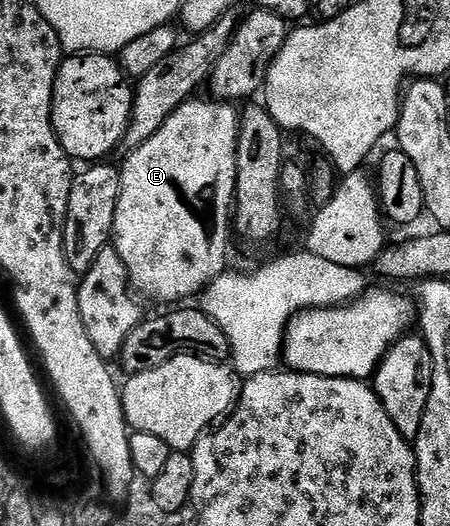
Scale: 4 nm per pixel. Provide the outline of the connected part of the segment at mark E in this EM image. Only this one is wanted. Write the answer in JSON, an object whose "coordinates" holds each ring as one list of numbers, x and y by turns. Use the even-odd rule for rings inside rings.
{"coordinates":[[191,97,185,103,181,103,140,145,136,150,129,152,125,157,126,164,120,167,120,189,118,190,118,204,116,205,116,217,114,218,114,233,112,236,112,245,118,250,120,261,124,261,126,266,126,276,130,279,130,286,135,292,143,291,150,299,155,299,158,303,170,303,166,305,178,305,183,301,190,301,193,297,201,296,206,290,207,285,227,270,226,250,230,247,230,231,232,235,232,208,234,205,234,190,236,189,236,141,238,140,238,121,240,118,237,110,233,111,231,104,226,101,215,101,213,98,198,99]]}

